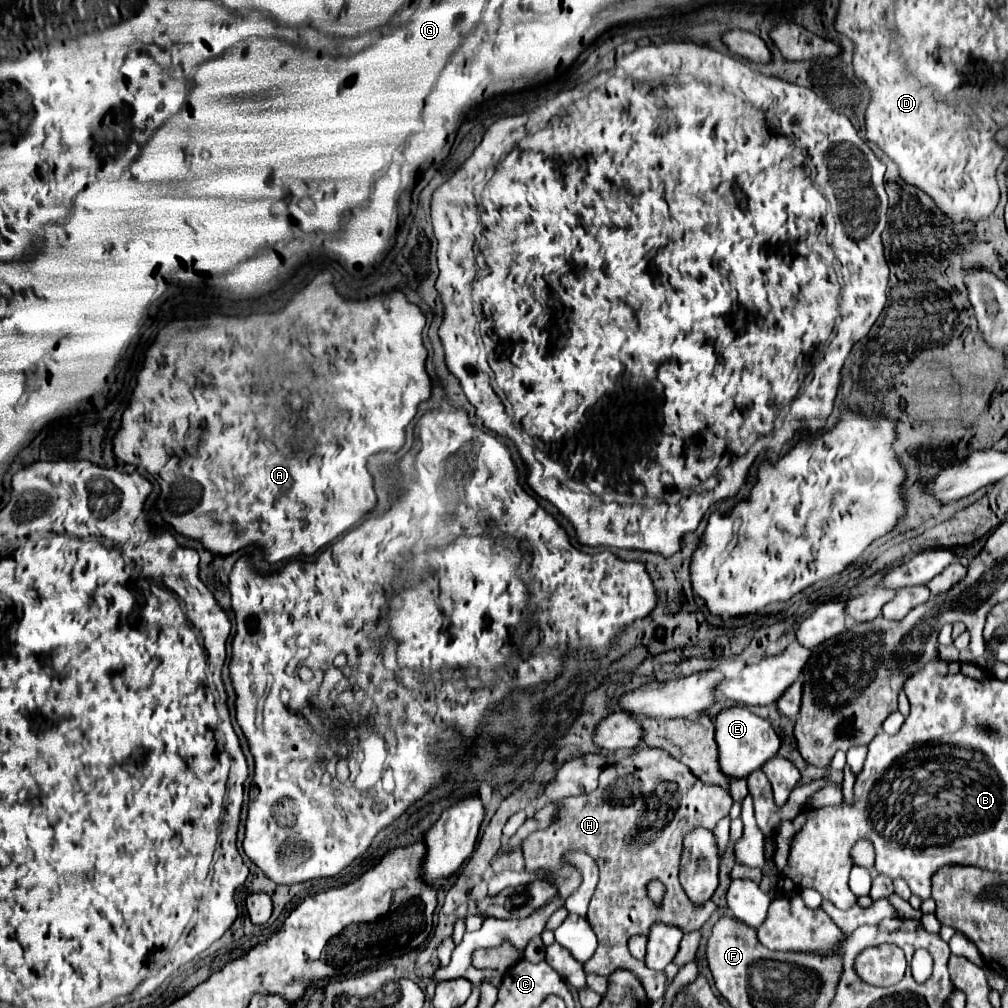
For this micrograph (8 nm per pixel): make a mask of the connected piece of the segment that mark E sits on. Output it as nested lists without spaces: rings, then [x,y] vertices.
[[[732,706],[722,710],[716,720],[716,744],[718,744],[718,764],[722,766],[722,772],[730,778],[746,778],[750,772],[762,768],[780,748],[780,736],[772,728],[772,724],[756,714],[752,714],[748,708]]]

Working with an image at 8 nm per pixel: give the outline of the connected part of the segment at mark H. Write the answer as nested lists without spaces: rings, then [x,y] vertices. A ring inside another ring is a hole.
[[[640,746],[634,754],[610,764],[602,772],[600,786],[594,792],[564,798],[562,806],[558,810],[556,822],[550,828],[538,830],[524,840],[522,852],[524,852],[524,860],[526,860],[526,870],[530,864],[534,864],[534,866],[560,866],[562,856],[570,850],[586,852],[588,856],[592,856],[596,860],[596,864],[600,868],[600,882],[596,886],[596,892],[594,892],[594,896],[590,900],[590,908],[588,908],[588,922],[590,922],[594,934],[598,936],[598,948],[594,952],[594,958],[590,958],[584,964],[586,972],[610,976],[616,968],[628,968],[636,976],[640,976],[640,982],[644,984],[650,1000],[658,1000],[664,996],[666,974],[664,972],[650,972],[650,968],[646,968],[644,960],[636,960],[628,950],[628,940],[634,934],[648,934],[652,922],[656,922],[656,920],[662,920],[666,924],[674,924],[674,926],[682,928],[682,932],[690,932],[690,930],[700,928],[712,916],[712,912],[718,908],[714,902],[708,902],[704,906],[694,906],[690,902],[690,898],[686,896],[686,892],[678,880],[678,864],[680,864],[680,856],[682,856],[682,840],[686,838],[690,828],[712,830],[718,824],[718,820],[728,816],[730,808],[732,808],[732,798],[726,788],[702,784],[702,780],[698,780],[690,772],[688,766],[674,760],[668,752],[662,752],[658,748]],[[652,878],[662,880],[666,886],[666,896],[664,896],[662,906],[656,906],[646,896],[644,888]]]

